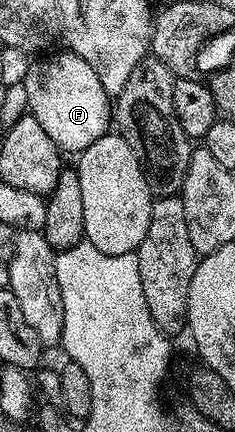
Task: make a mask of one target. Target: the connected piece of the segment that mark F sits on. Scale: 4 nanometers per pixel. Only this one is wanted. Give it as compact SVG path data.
M71 50L63 51L59 55L54 52L31 61L23 84L26 88L29 113L41 123L46 134L50 135L51 140L63 153L79 154L88 149L97 138L107 133L109 129L107 126L112 122L112 100L106 94L98 74L94 73L90 64Z

